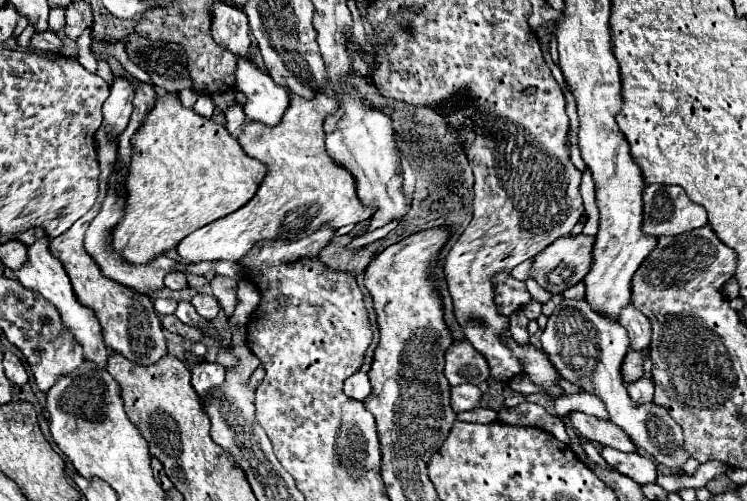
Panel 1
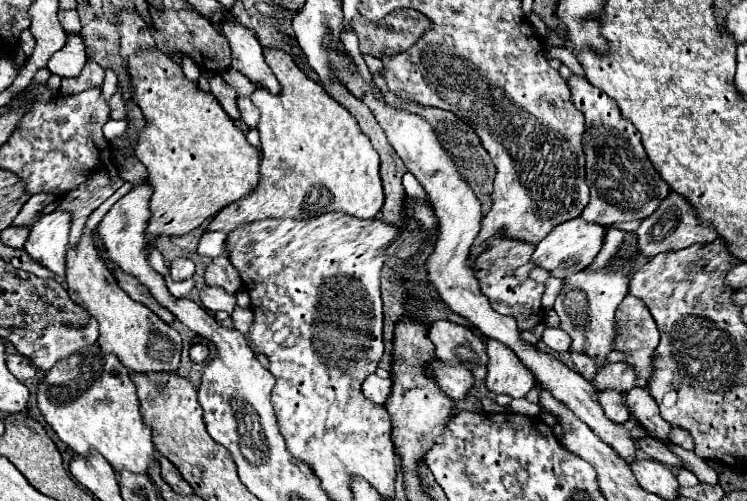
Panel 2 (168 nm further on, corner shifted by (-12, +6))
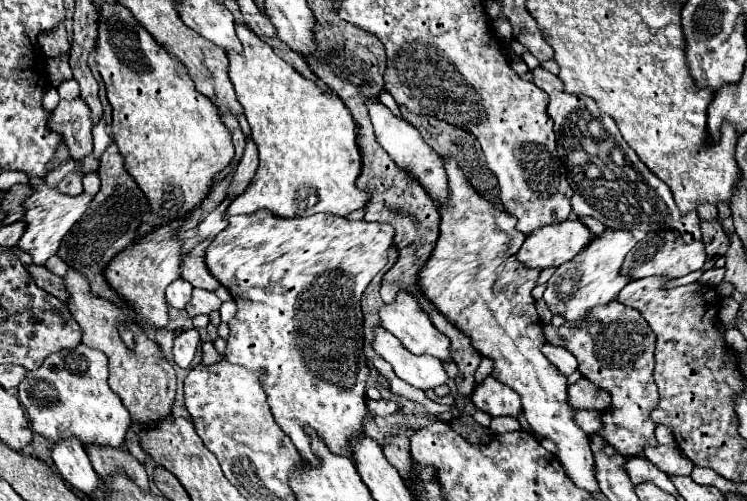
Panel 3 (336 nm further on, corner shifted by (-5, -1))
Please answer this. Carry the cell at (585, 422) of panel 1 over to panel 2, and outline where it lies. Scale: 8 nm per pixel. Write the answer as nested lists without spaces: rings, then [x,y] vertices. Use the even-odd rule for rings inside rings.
[[[650,436],[644,438],[644,444],[642,444],[640,450],[644,450],[644,454],[648,454],[652,460],[656,460],[656,462],[660,462],[664,466],[680,466],[680,468],[686,468],[686,464],[666,444],[660,444],[658,440],[652,440]]]

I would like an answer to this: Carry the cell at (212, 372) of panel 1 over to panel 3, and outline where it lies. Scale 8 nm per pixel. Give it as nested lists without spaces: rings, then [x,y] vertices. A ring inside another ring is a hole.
[[[189,329],[189,331],[183,331],[181,335],[177,335],[175,345],[173,345],[175,363],[179,367],[189,367],[193,357],[195,357],[195,351],[197,351],[199,343],[201,343],[201,339],[199,339],[197,329]]]

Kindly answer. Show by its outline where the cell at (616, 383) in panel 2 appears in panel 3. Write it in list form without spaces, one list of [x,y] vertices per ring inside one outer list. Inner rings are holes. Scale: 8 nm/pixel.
[[[579,379],[569,385],[569,403],[573,409],[599,409],[605,411],[609,407],[609,393],[601,391],[601,387],[593,387],[589,379]]]

